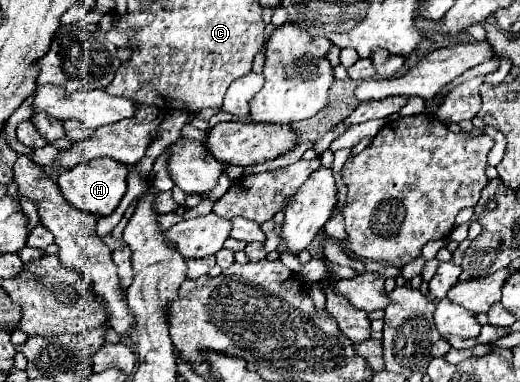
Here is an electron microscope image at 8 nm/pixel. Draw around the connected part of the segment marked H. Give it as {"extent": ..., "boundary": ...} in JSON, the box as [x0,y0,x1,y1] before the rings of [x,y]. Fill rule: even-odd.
{"extent":[57,157,129,217],"boundary":[[[99,157],[99,159],[89,159],[81,165],[75,165],[73,169],[67,169],[65,173],[61,173],[57,185],[61,189],[61,195],[65,197],[65,201],[69,201],[71,205],[79,207],[81,211],[93,213],[97,217],[107,217],[115,211],[115,207],[119,205],[119,201],[123,199],[125,191],[127,191],[127,173],[129,167],[109,159],[109,157]]]}

